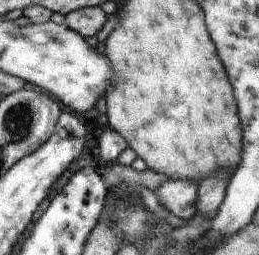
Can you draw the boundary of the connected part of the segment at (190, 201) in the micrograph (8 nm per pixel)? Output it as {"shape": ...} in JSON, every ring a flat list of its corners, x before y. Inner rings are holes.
{"shape":[[167,181,155,190,158,201,181,219,190,219,196,214,198,185,193,182]]}

